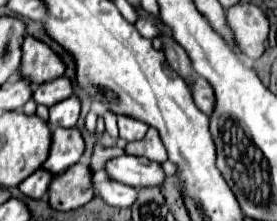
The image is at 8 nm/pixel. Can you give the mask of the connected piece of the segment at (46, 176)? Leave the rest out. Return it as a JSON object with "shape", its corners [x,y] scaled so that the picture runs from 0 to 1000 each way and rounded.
{"shape":[[[141,760],[119,796],[90,805],[90,814],[69,833],[69,860],[76,860],[90,887],[105,887],[105,896],[141,905],[141,896],[155,896],[155,887],[170,878],[170,851],[177,851],[177,833],[184,833],[184,805],[191,805],[191,796],[184,796],[170,769]]]}

